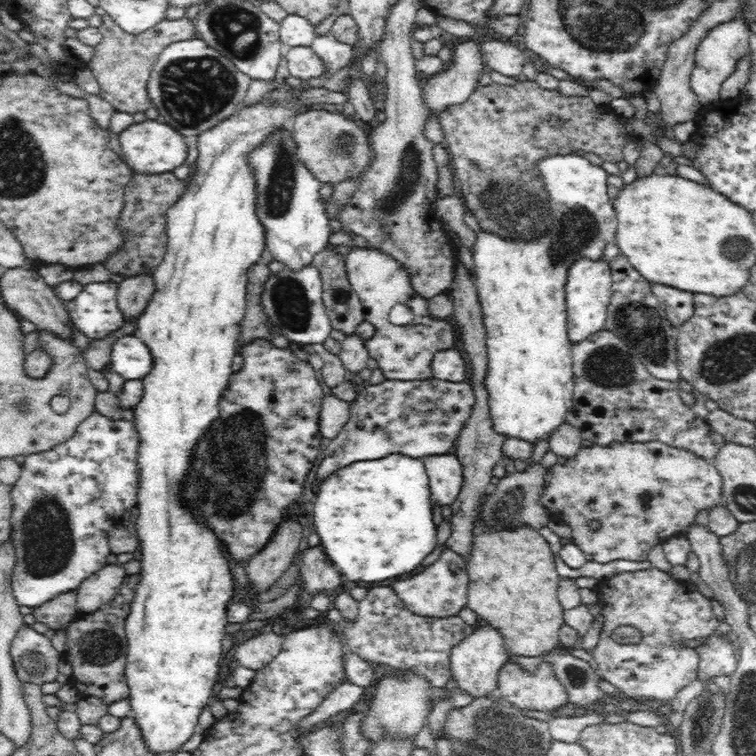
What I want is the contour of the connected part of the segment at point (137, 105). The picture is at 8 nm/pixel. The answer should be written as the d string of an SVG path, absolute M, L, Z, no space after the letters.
M104 16L102 24L97 29L102 38L96 46L93 46L92 57L86 66L98 82L100 87L98 96L112 105L117 113L130 115L144 112L152 107L146 93L146 84L158 55L169 44L190 40L196 36L194 21L185 16L177 20L164 19L153 29L146 30L142 34L128 34L110 17Z

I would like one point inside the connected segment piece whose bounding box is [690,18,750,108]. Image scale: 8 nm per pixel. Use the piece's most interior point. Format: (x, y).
(716, 55)

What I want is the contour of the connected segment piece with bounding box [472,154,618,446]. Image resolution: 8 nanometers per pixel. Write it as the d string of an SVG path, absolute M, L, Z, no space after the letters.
M570 154L547 156L537 163L537 170L543 182L542 198L546 198L546 206L550 206L550 200L554 204L552 232L546 238L538 234L530 234L530 238L518 238L518 234L493 234L481 230L476 235L472 250L475 264L472 275L487 334L485 343L489 364L484 385L488 389L490 419L494 429L506 439L517 438L533 446L548 440L552 432L566 423L566 412L572 404L575 387L571 352L573 343L568 337L565 301L568 270L580 258L601 258L606 244L615 242L618 228L613 202L608 196L608 173L602 166L594 165L586 157Z

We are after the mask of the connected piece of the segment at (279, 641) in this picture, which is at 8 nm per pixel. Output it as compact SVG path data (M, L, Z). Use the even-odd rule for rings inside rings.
M272 632L262 635L254 633L242 644L234 646L234 660L238 666L248 670L262 670L282 650L284 638L285 636L276 636Z

